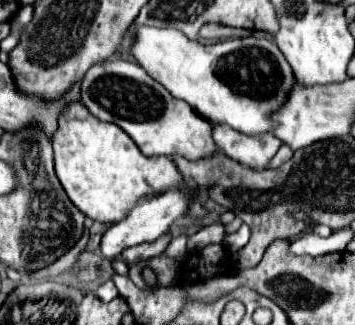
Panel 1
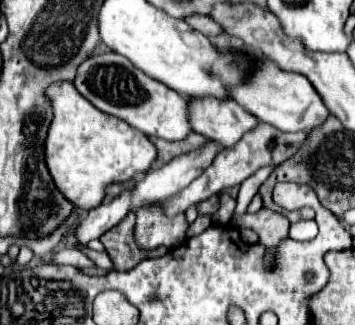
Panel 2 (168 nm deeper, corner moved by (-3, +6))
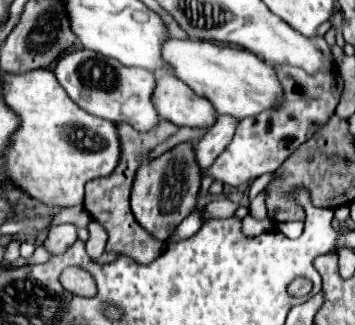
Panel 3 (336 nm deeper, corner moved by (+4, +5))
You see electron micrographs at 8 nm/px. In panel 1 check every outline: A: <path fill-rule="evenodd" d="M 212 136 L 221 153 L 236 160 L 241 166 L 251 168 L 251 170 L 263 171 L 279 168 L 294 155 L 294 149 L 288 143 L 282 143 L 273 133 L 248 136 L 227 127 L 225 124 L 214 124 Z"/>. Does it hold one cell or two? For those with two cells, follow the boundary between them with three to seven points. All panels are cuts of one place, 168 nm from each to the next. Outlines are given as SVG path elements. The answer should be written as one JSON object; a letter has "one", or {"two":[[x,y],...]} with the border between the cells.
{"A":{"two":[[283,143],[269,161],[269,168]]}}

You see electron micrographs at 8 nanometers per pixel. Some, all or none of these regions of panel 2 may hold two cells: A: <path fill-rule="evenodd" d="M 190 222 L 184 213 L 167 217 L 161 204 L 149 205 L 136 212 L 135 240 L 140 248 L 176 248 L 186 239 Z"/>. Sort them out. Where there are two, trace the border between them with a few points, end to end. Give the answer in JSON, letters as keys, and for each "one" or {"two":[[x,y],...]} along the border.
{"A":"one"}

